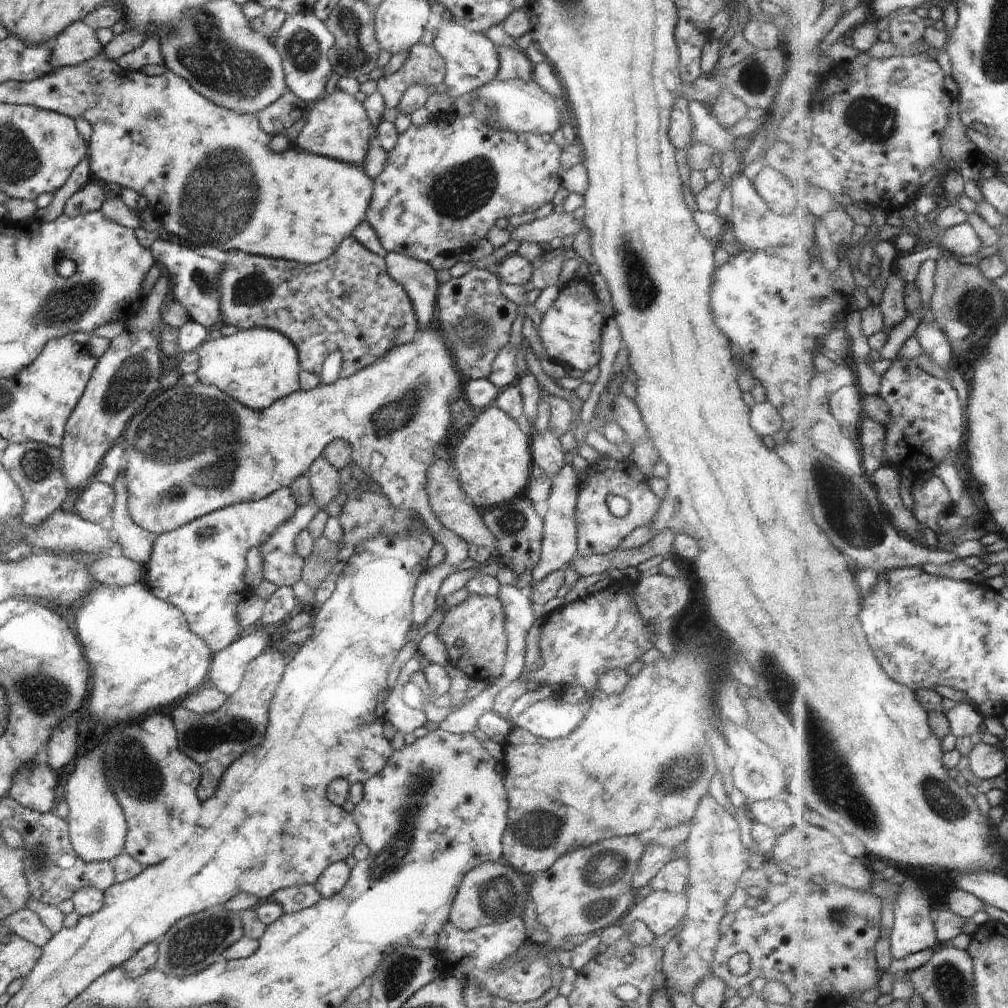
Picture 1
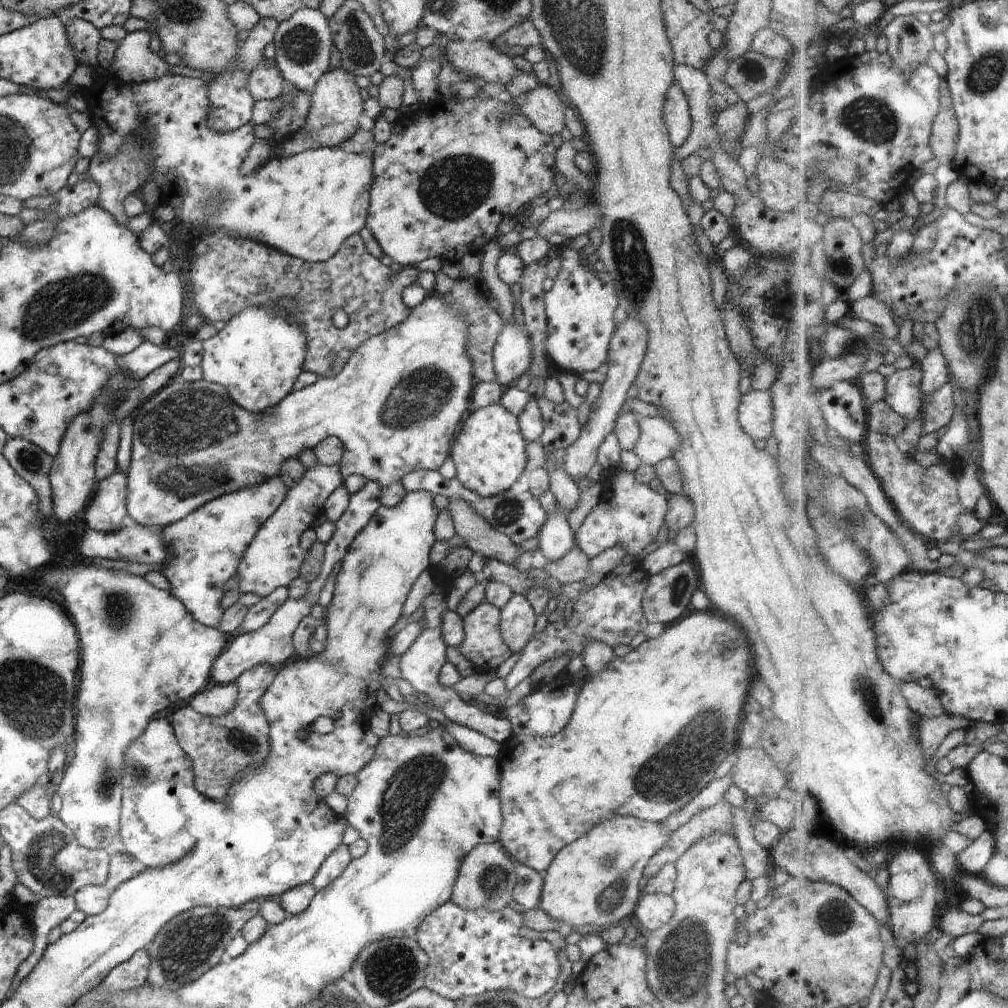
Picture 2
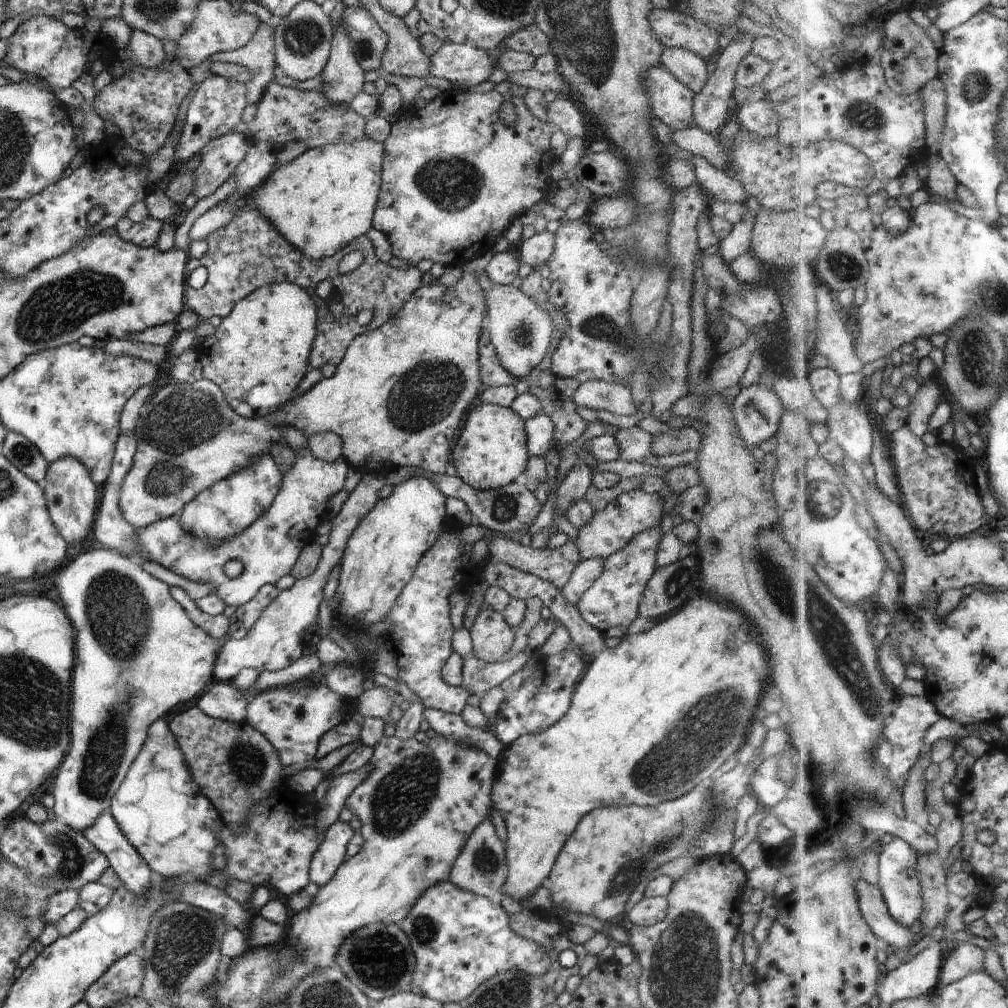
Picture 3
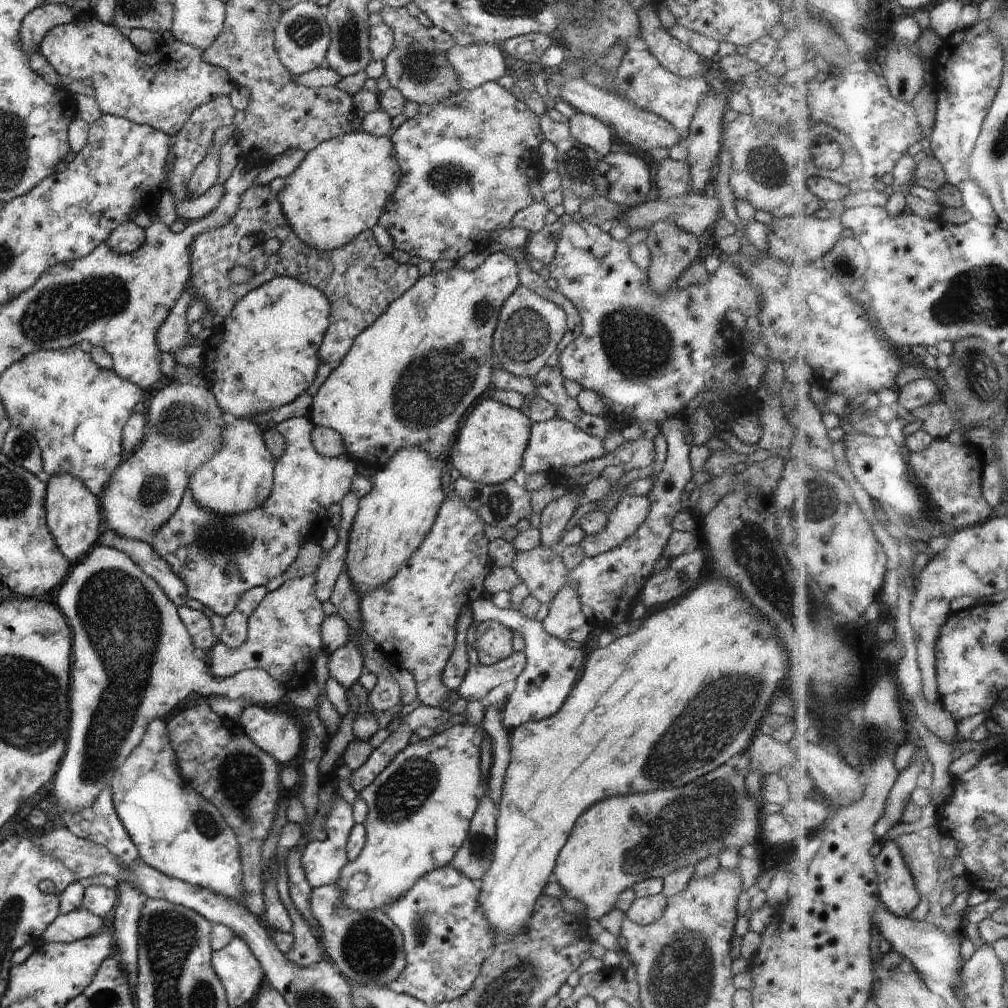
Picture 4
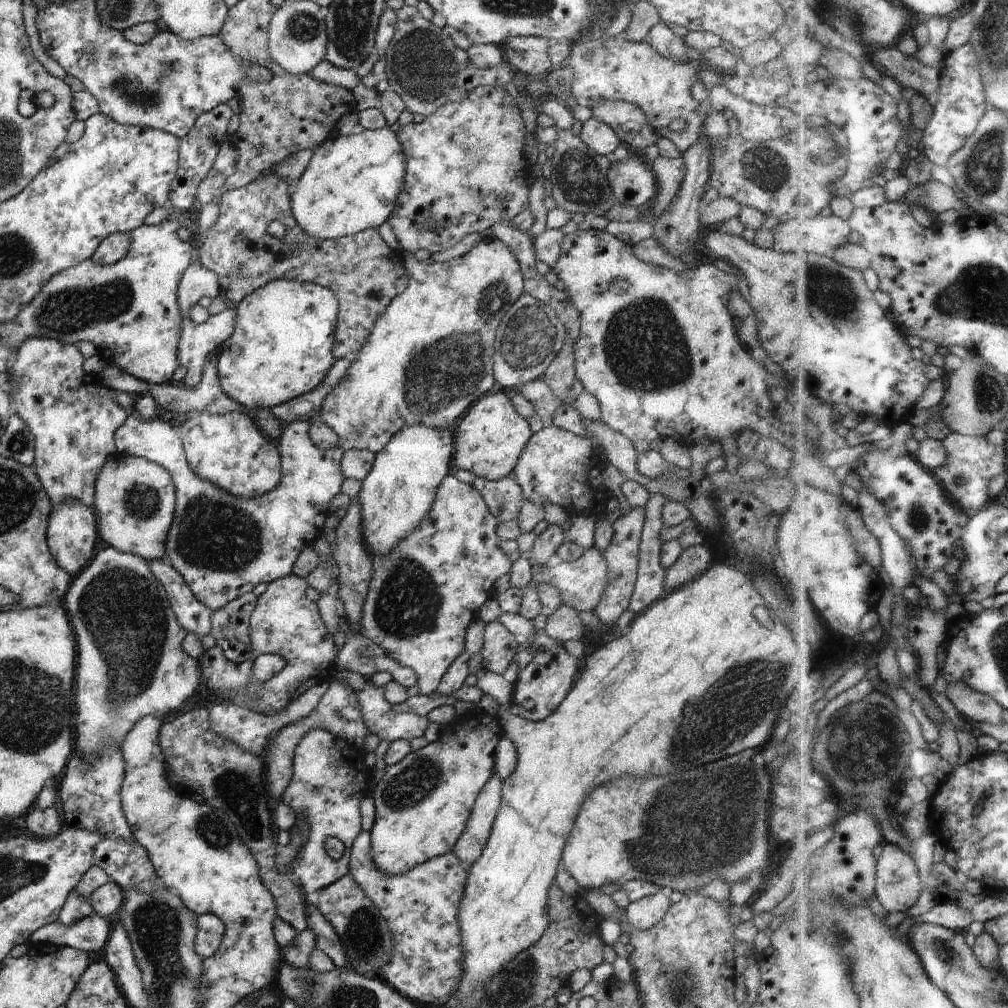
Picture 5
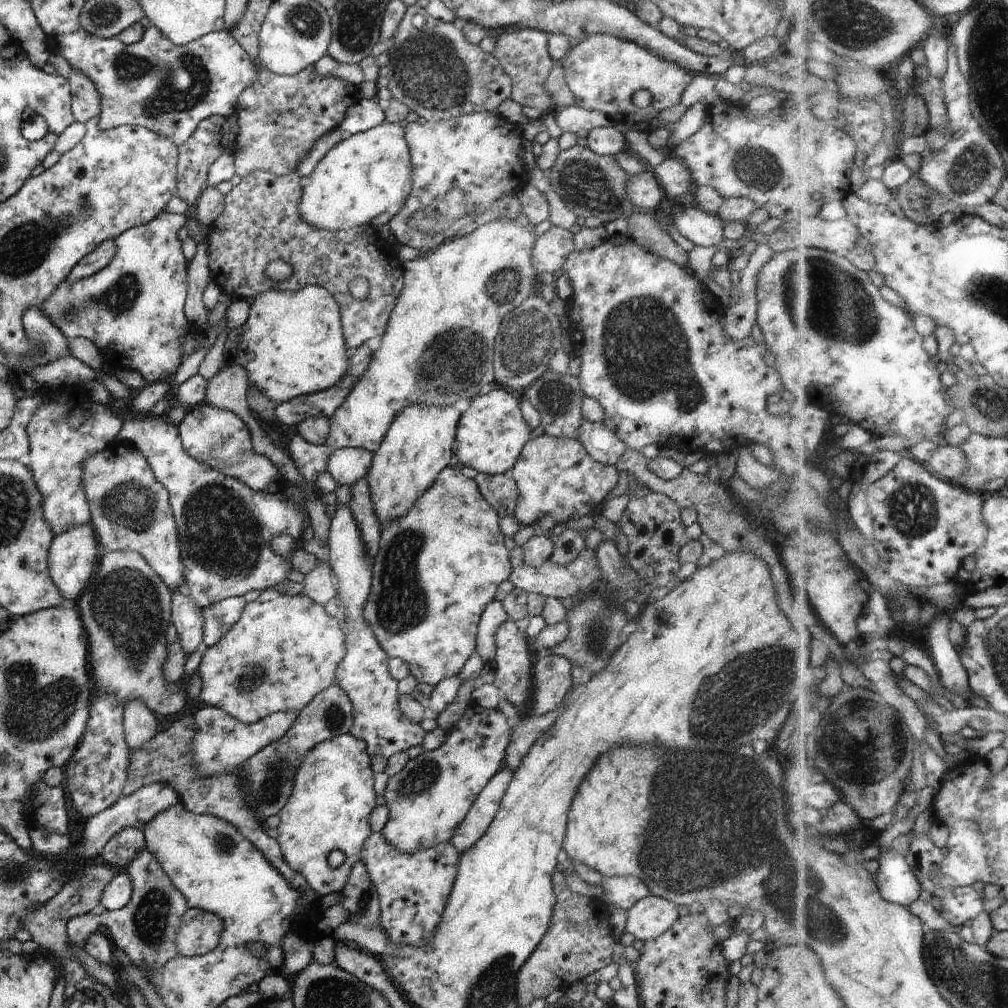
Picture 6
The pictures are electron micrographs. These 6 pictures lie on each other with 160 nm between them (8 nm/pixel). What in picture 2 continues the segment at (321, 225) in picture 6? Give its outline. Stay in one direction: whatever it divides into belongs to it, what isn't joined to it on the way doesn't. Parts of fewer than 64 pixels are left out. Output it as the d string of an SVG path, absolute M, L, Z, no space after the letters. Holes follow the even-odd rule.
M94 74L94 80L90 88L82 88L78 92L87 100L89 110L88 113L93 120L93 125L97 127L99 135L97 140L97 155L106 159L115 157L120 149L129 140L131 135L137 131L143 131L148 139L151 139L151 169L147 180L152 180L158 188L160 188L162 205L174 208L175 218L178 221L190 222L192 225L198 226L216 226L220 228L220 232L234 238L252 239L257 243L264 244L271 249L280 251L281 253L302 259L309 263L321 263L330 260L339 249L339 246L353 234L359 232L366 227L366 219L369 211L370 189L373 181L373 157L372 154L356 154L350 153L346 147L324 147L314 150L305 150L304 152L295 154L291 157L274 157L263 161L250 174L243 175L240 173L242 166L242 152L248 150L248 146L252 146L257 140L254 136L254 124L250 121L248 124L240 128L228 131L218 132L209 125L209 86L202 79L193 79L192 77L182 75L166 75L143 83L125 83L115 80L112 76L105 74Z

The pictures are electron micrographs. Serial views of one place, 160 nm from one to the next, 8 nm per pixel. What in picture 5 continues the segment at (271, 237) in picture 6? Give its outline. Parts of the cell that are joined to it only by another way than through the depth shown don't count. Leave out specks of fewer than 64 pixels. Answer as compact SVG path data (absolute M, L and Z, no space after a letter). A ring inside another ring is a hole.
M271 174L263 175L253 182L250 182L250 184L247 186L238 189L232 189L230 191L224 191L219 204L219 216L216 220L216 224L214 224L210 230L204 232L202 236L196 235L193 238L195 246L197 247L197 256L204 268L208 268L208 270L214 272L218 276L220 296L226 300L229 305L233 304L236 306L238 303L244 300L246 296L252 294L254 290L280 279L307 281L328 288L336 296L336 299L339 303L338 320L336 320L336 332L334 332L334 338L336 338L336 340L334 340L334 348L332 348L332 352L334 352L334 358L340 359L347 358L349 356L355 357L355 355L358 354L362 349L362 346L364 346L364 342L366 342L366 338L370 336L370 332L374 330L374 324L376 324L376 320L378 320L378 318L384 314L384 310L390 306L392 300L396 296L399 296L404 290L406 290L406 286L408 285L408 278L406 278L406 272L404 272L403 258L400 256L400 254L394 252L394 250L391 250L386 245L386 242L384 242L384 240L380 237L380 234L378 234L378 230L374 228L364 230L363 232L353 236L336 238L336 240L319 240L318 238L312 238L312 236L306 234L304 230L301 230L300 226L298 226L296 223L296 220L294 220L294 216L292 215L292 206L290 205L291 195L288 194L289 183L290 182ZM272 222L281 222L286 227L283 238L280 239L274 236L270 236L268 233L268 227ZM292 243L295 246L294 250L291 250L290 248L290 244Z

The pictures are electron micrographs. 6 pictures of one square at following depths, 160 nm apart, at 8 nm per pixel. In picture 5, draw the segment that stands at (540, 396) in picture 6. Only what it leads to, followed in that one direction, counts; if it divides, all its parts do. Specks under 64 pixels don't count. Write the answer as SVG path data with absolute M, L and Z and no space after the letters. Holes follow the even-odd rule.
M541 379L522 384L518 388L518 394L522 394L536 410L536 414L542 418L544 427L553 425L554 412L565 403L563 398L556 398L556 394L546 386Z

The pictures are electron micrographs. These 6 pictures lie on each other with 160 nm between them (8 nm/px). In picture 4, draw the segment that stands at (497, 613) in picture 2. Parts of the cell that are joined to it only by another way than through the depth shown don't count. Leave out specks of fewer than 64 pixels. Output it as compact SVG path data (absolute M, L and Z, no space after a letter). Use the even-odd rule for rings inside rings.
M486 621L476 627L476 641L473 647L483 665L491 665L515 652L512 638L515 631L499 622Z

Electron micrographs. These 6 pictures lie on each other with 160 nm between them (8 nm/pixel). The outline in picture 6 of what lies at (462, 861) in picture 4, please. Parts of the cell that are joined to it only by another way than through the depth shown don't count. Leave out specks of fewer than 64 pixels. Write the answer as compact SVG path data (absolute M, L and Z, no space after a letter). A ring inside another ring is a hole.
M503 766L480 791L468 814L457 826L449 842L460 854L470 850L470 847L478 842L483 834L486 834L500 808L502 797L510 784L513 772Z

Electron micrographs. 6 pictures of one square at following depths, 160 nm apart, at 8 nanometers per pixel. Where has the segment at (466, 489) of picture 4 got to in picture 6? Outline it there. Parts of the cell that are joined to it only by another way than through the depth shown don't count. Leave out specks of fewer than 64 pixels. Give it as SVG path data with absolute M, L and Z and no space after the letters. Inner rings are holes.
M478 473L473 479L480 494L501 519L513 516L519 494L518 487L509 473L502 475Z

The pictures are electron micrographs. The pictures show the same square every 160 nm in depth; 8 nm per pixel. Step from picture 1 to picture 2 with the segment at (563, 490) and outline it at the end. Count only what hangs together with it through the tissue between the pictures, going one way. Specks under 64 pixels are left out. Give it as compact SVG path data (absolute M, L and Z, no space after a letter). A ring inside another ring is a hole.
M557 504L557 509L547 514L539 530L539 548L548 561L557 561L575 546L575 535L567 521L567 512Z

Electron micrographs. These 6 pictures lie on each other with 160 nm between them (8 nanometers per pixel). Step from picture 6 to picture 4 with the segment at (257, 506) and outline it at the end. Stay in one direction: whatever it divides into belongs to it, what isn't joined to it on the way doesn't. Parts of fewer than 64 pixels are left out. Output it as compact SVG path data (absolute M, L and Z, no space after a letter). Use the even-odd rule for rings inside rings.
M296 417L276 423L275 429L286 441L284 454L275 461L273 470L273 491L268 500L258 508L236 516L218 515L202 510L193 501L191 490L183 492L178 510L154 531L151 547L163 558L174 574L186 585L189 598L198 600L202 605L212 608L215 614L229 615L247 590L267 584L277 576L283 575L286 569L296 560L304 543L319 539L328 526L328 508L338 504L347 492L350 492L352 480L356 478L356 462L347 454L337 457L322 456L311 441L311 432L315 424L309 417ZM228 564L238 564L239 574L229 578L225 574Z

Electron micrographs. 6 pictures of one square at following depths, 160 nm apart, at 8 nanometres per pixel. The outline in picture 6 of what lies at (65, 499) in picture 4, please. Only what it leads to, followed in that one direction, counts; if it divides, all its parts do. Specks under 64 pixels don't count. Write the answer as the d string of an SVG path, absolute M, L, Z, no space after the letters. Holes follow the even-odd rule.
M91 523L73 526L53 537L49 548L49 573L52 582L61 590L65 604L74 605L96 570L98 559L97 538Z

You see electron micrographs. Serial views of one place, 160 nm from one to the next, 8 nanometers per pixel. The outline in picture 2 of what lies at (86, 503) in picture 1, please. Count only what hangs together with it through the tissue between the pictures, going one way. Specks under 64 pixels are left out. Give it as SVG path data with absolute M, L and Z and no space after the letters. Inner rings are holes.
M119 469L112 473L108 478L96 482L96 488L92 498L85 508L85 518L88 527L95 531L109 531L119 529L123 526L123 518L127 515L127 476Z

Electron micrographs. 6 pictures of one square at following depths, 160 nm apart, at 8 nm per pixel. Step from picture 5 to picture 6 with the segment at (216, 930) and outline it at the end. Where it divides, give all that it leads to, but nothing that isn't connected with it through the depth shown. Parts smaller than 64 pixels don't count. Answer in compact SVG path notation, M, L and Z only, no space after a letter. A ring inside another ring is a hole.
M188 909L177 932L177 949L185 957L205 955L219 943L223 931L221 920L202 909Z

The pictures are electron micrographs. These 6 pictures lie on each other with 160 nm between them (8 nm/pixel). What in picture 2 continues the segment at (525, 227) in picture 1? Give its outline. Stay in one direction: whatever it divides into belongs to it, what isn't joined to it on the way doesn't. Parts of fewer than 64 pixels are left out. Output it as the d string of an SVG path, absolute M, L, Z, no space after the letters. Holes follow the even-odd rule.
M591 201L583 209L570 211L562 208L551 211L548 218L540 223L535 230L538 237L544 237L546 240L552 234L560 234L560 236L574 239L580 234L590 233L594 228L598 228L600 223L599 210Z

